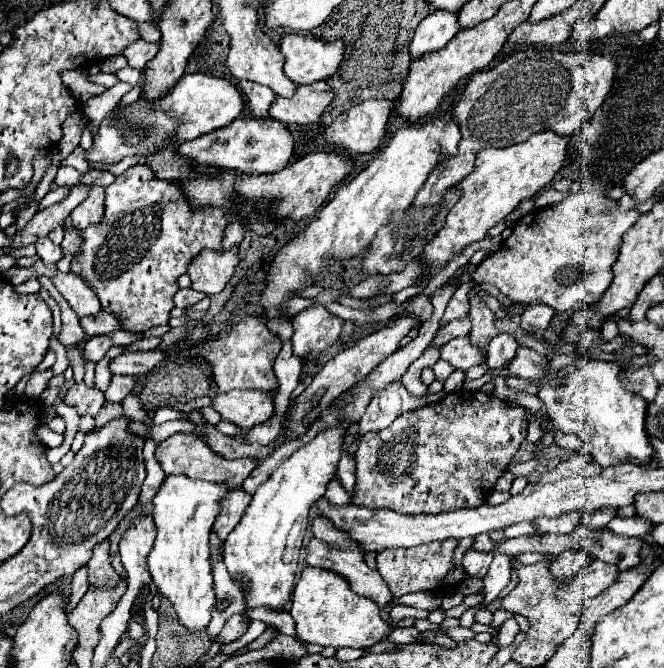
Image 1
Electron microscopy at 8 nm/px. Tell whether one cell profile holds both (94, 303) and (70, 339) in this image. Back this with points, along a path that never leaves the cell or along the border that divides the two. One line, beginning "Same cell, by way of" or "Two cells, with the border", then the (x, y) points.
Two cells, with the border (52, 279), (58, 292), (64, 296), (66, 302), (70, 304), (70, 308), (76, 312), (80, 319)

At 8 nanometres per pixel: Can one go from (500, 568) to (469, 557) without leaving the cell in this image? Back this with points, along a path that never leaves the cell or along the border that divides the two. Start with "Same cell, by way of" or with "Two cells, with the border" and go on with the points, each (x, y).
Two cells, with the border (483, 579), (484, 576), (486, 576), (486, 574), (488, 573), (488, 570), (490, 569), (490, 564), (493, 562), (494, 553)

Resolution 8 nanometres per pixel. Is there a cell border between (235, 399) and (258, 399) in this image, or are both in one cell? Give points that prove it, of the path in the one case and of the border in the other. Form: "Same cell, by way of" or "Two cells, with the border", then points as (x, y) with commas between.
Same cell, by way of (246, 403)

